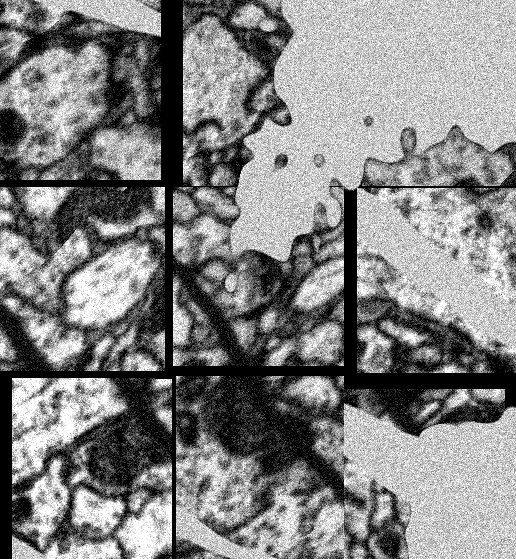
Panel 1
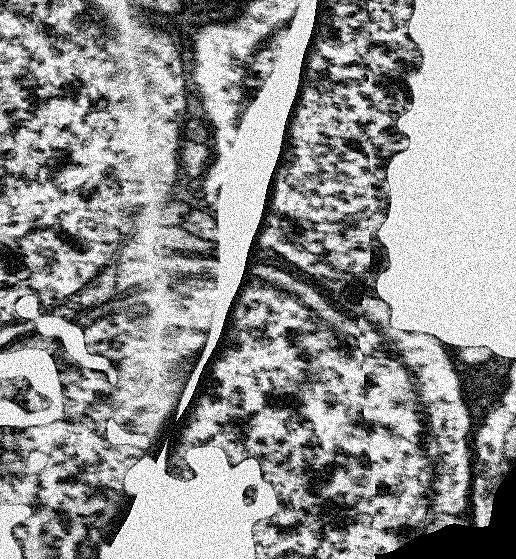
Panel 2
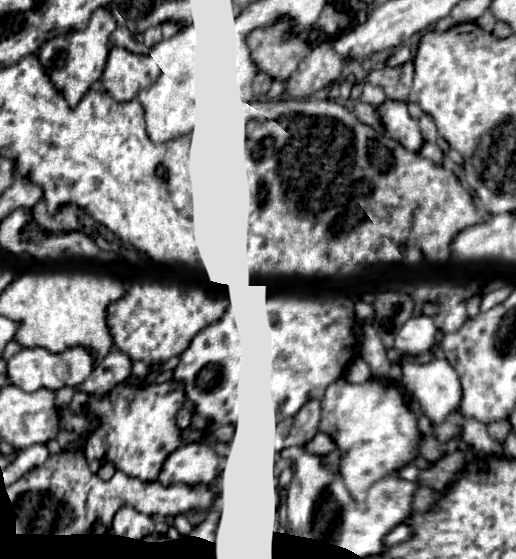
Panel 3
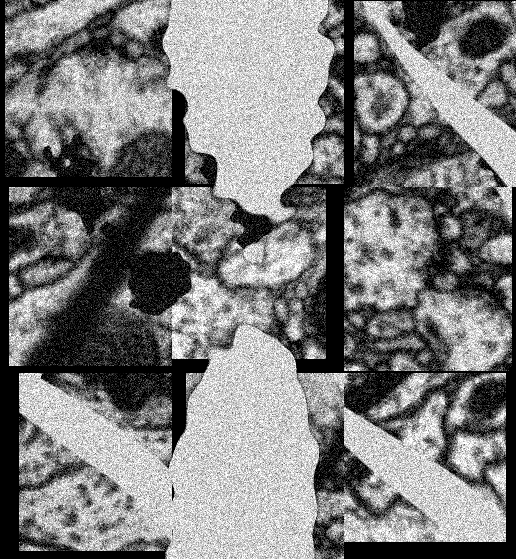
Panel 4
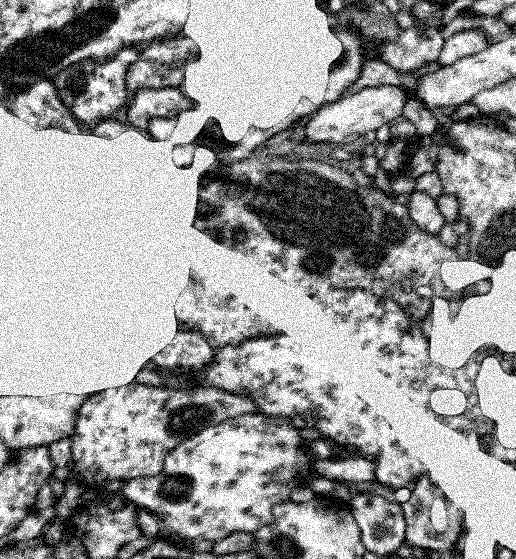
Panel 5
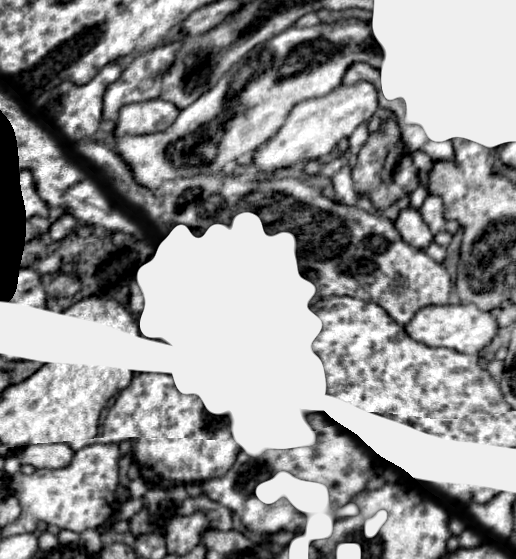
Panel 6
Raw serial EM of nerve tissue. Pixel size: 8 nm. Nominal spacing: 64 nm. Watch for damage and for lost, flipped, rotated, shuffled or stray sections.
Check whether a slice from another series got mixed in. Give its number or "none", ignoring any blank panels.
2

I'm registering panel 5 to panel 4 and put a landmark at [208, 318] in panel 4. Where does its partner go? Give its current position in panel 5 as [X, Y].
[421, 374]

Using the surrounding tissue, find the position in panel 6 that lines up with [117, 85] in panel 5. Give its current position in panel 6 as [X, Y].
[94, 108]

